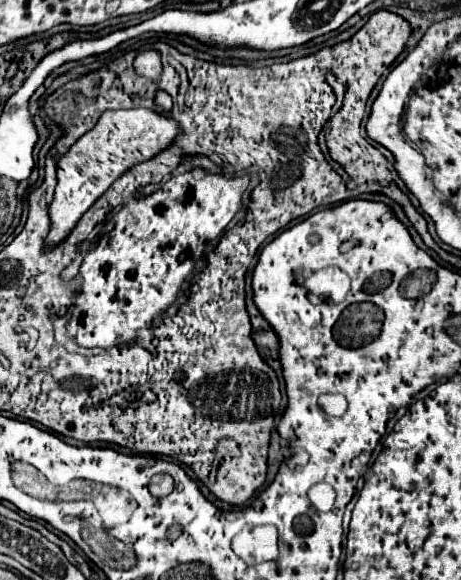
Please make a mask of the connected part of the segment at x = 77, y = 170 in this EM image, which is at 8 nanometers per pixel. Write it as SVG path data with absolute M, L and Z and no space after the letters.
M145 108L134 110L104 110L98 122L90 132L86 132L62 158L58 160L58 186L54 200L50 204L50 220L52 228L48 234L48 242L62 242L80 216L96 202L100 194L108 190L108 186L128 168L138 162L150 160L160 150L172 144L178 134L178 126L174 120L160 116L158 112Z

